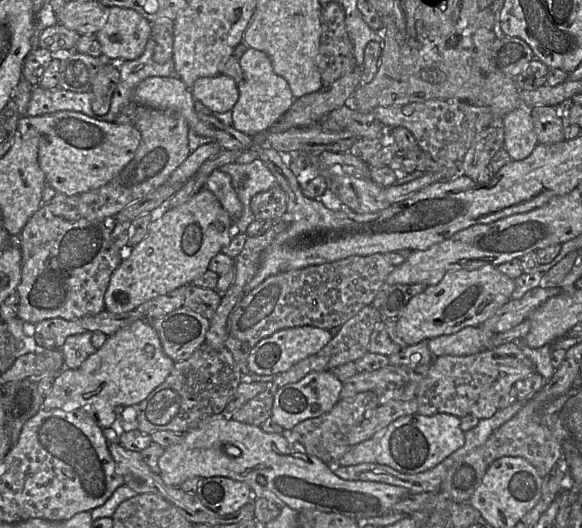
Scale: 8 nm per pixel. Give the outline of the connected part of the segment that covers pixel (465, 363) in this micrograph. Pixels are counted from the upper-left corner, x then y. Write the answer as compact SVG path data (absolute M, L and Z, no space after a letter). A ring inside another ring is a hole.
M513 342L467 356L436 357L427 376L417 388L417 413L424 416L446 413L458 418L471 414L478 419L490 418L499 409L499 401L503 395L518 380L533 372L534 363Z

